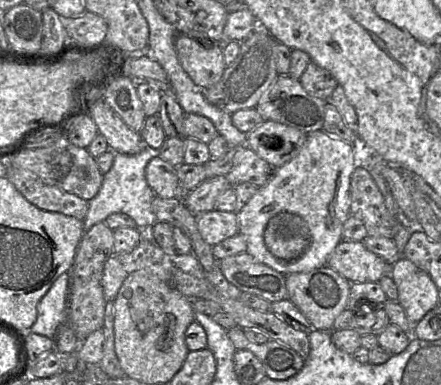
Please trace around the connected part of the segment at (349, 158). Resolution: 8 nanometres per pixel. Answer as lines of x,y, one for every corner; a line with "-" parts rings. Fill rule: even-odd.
324,130
307,134
299,153
290,161
275,168
269,181
237,210
238,231
247,240
246,253
284,275
309,272
327,265
327,260
342,241
343,224
350,215
350,180
359,163
359,143
350,144
328,135
-
281,213
301,216
307,223
311,242
298,258
285,261
275,257
266,247
264,231
269,220

